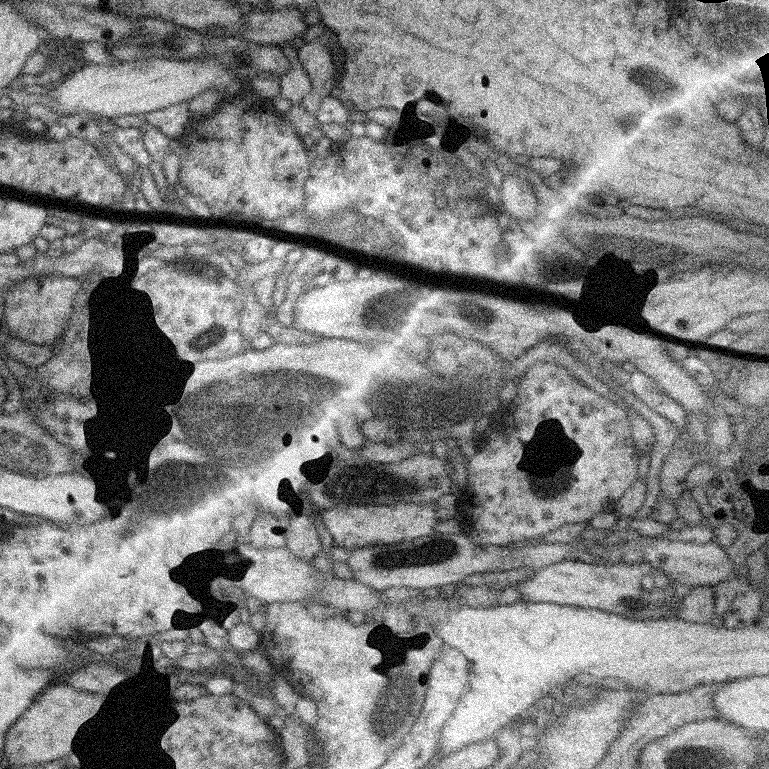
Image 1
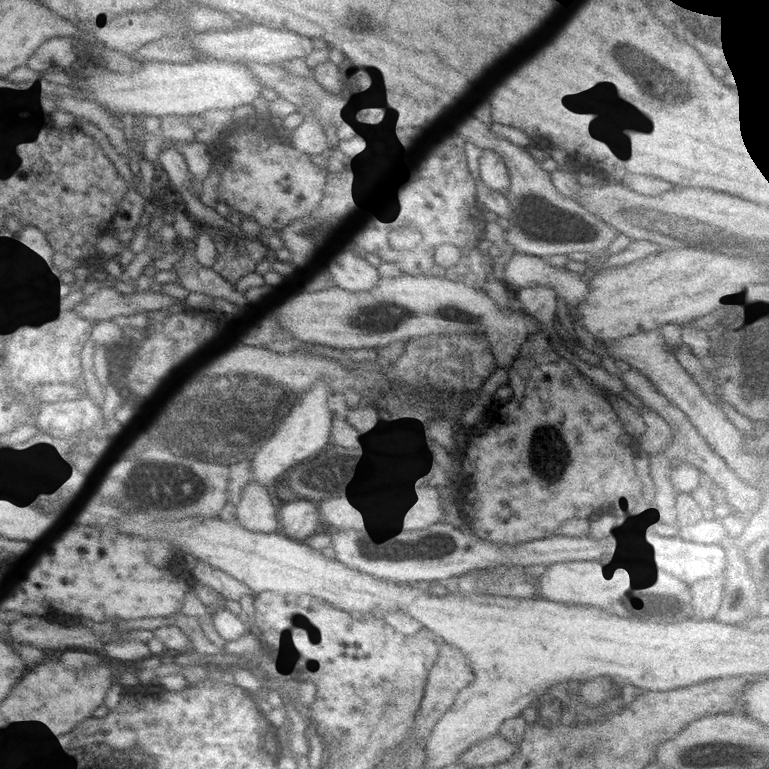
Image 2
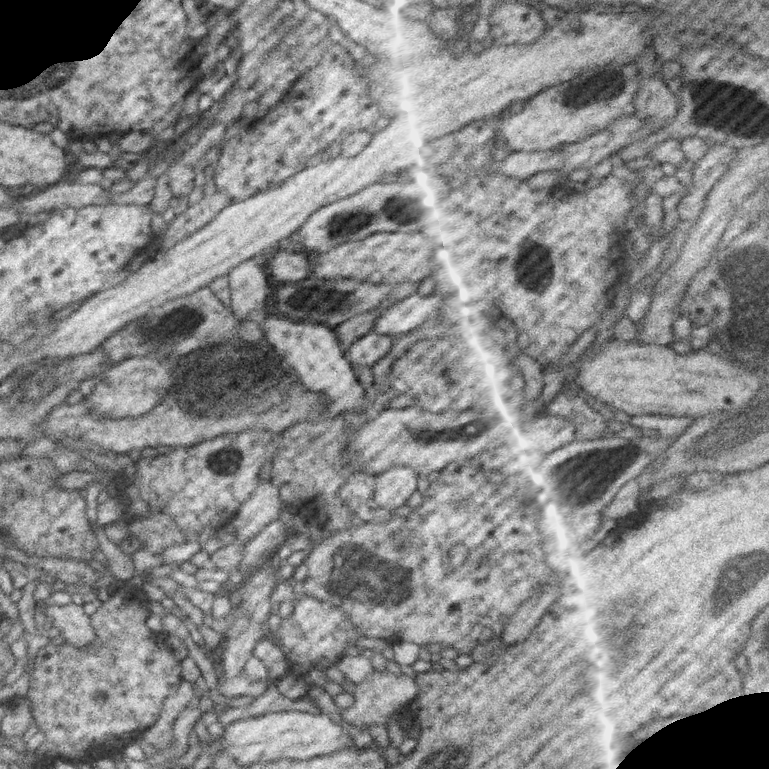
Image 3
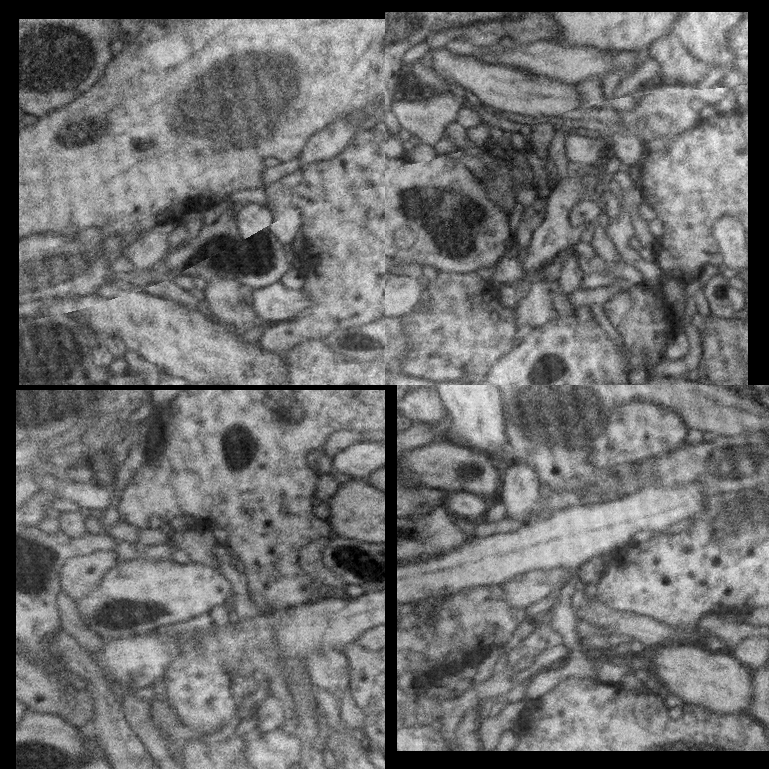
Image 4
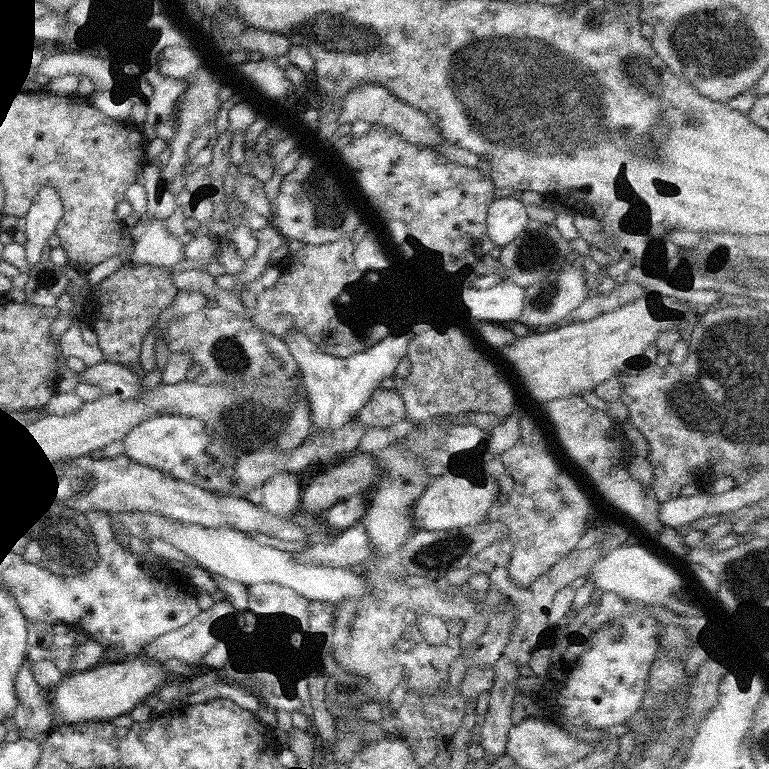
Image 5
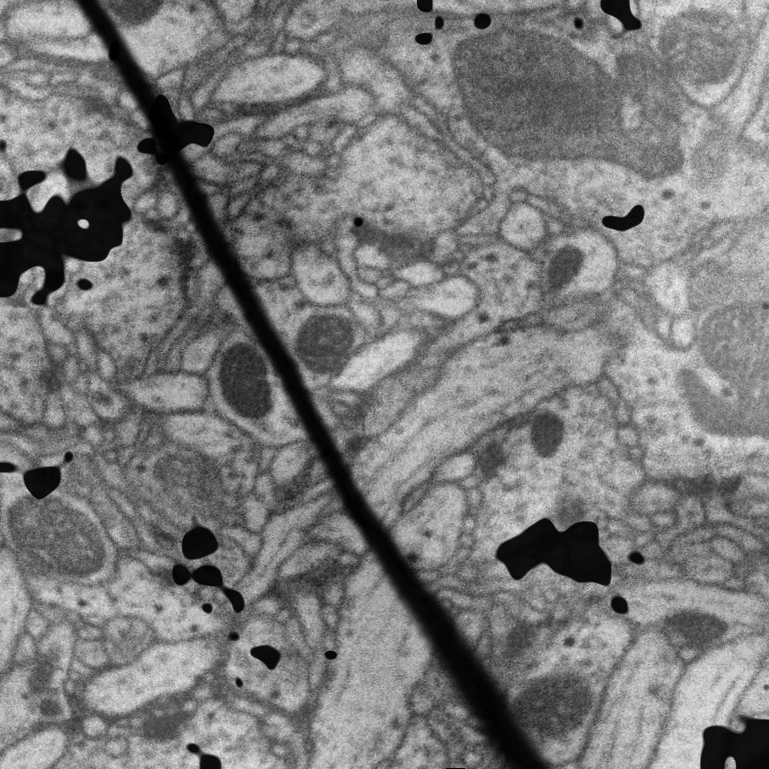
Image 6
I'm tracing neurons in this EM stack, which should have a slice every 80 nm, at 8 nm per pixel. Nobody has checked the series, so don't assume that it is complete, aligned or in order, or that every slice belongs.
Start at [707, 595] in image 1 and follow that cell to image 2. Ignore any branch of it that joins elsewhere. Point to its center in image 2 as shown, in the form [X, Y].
[704, 596]

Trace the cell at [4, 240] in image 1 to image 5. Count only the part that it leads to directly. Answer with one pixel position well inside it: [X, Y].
[44, 214]

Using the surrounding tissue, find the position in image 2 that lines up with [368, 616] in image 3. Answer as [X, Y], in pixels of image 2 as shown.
[333, 195]

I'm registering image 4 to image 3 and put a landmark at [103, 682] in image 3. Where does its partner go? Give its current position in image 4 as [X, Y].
[724, 183]

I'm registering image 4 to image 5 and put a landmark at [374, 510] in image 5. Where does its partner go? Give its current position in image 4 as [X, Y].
[432, 498]

